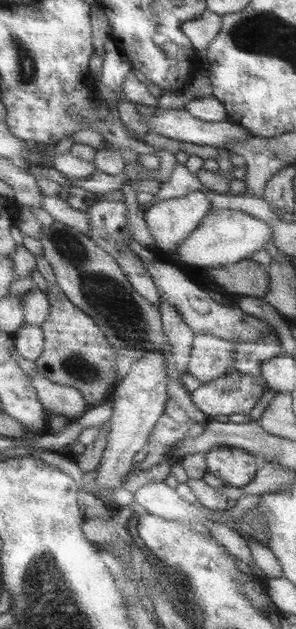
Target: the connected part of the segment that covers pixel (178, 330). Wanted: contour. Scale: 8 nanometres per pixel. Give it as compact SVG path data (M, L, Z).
M163 298L161 311L165 320L166 332L169 333L172 344L175 346L174 352L179 367L186 374L190 370L196 332L174 303Z

